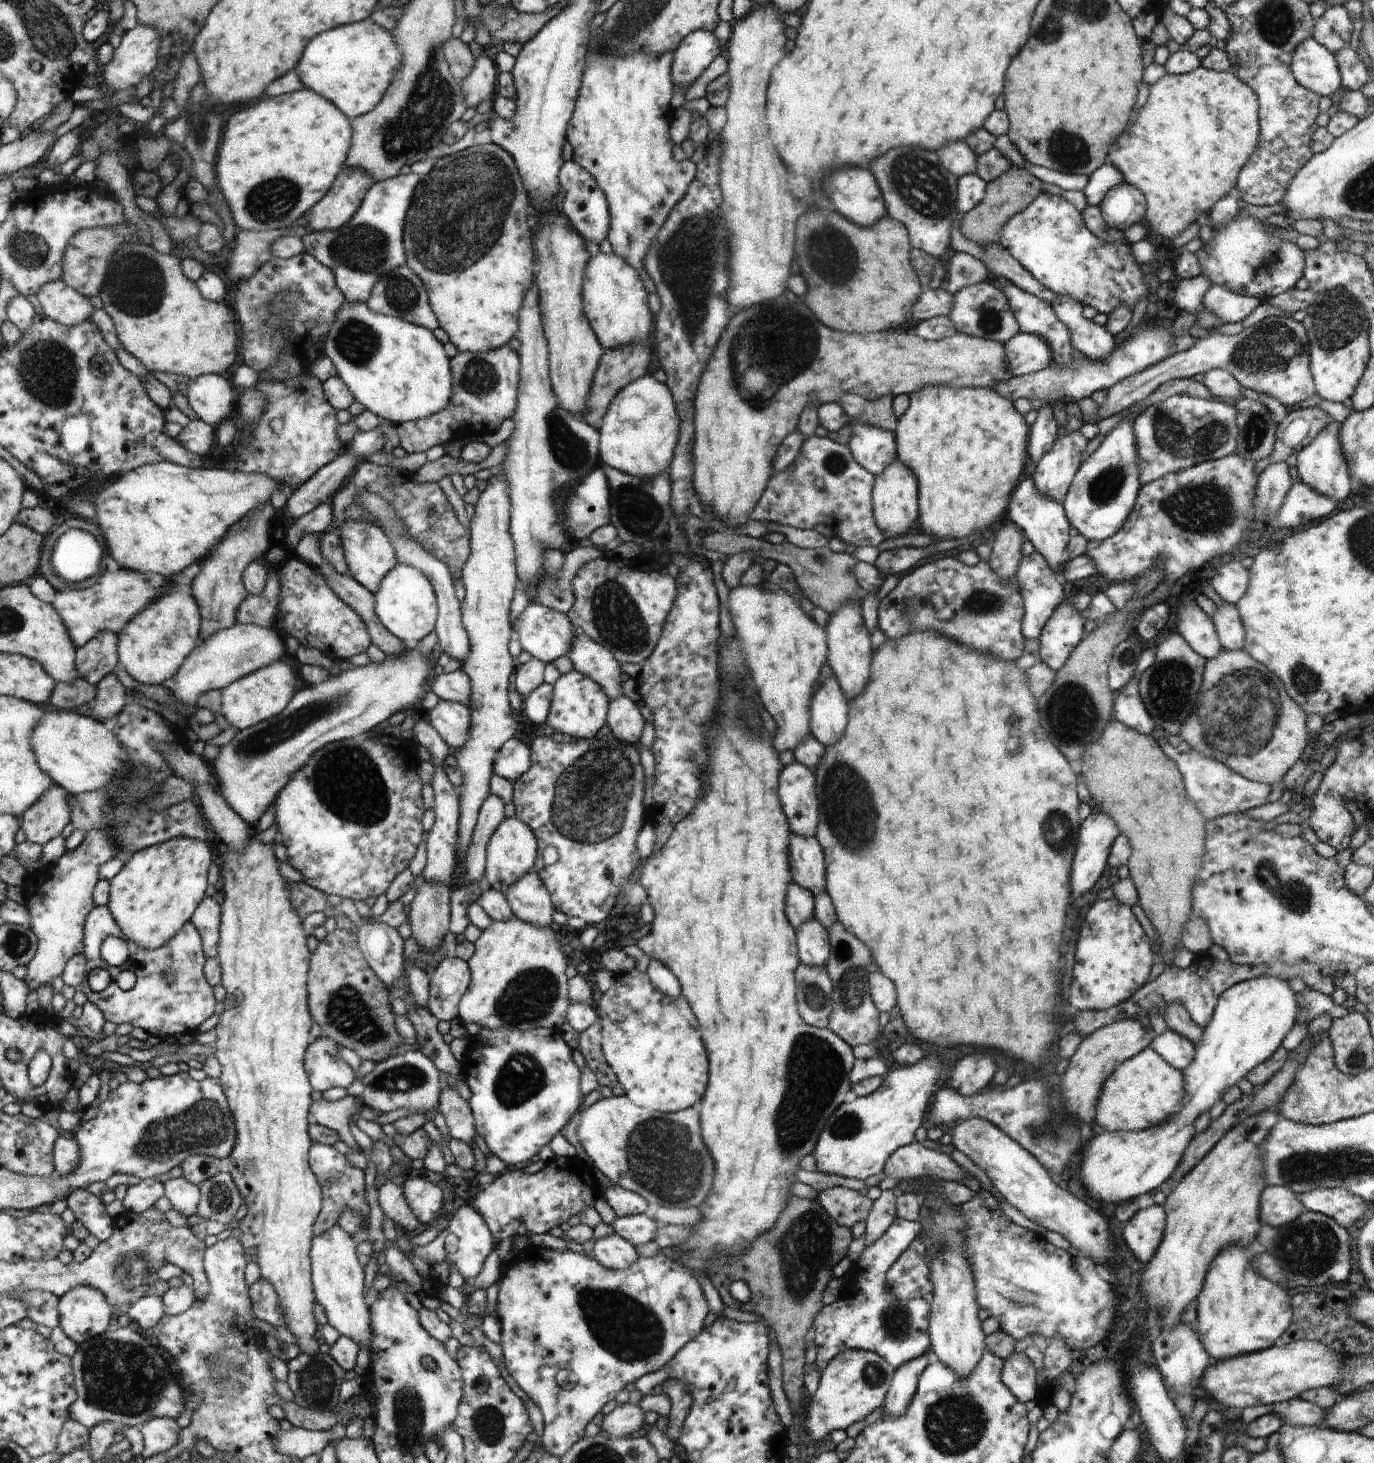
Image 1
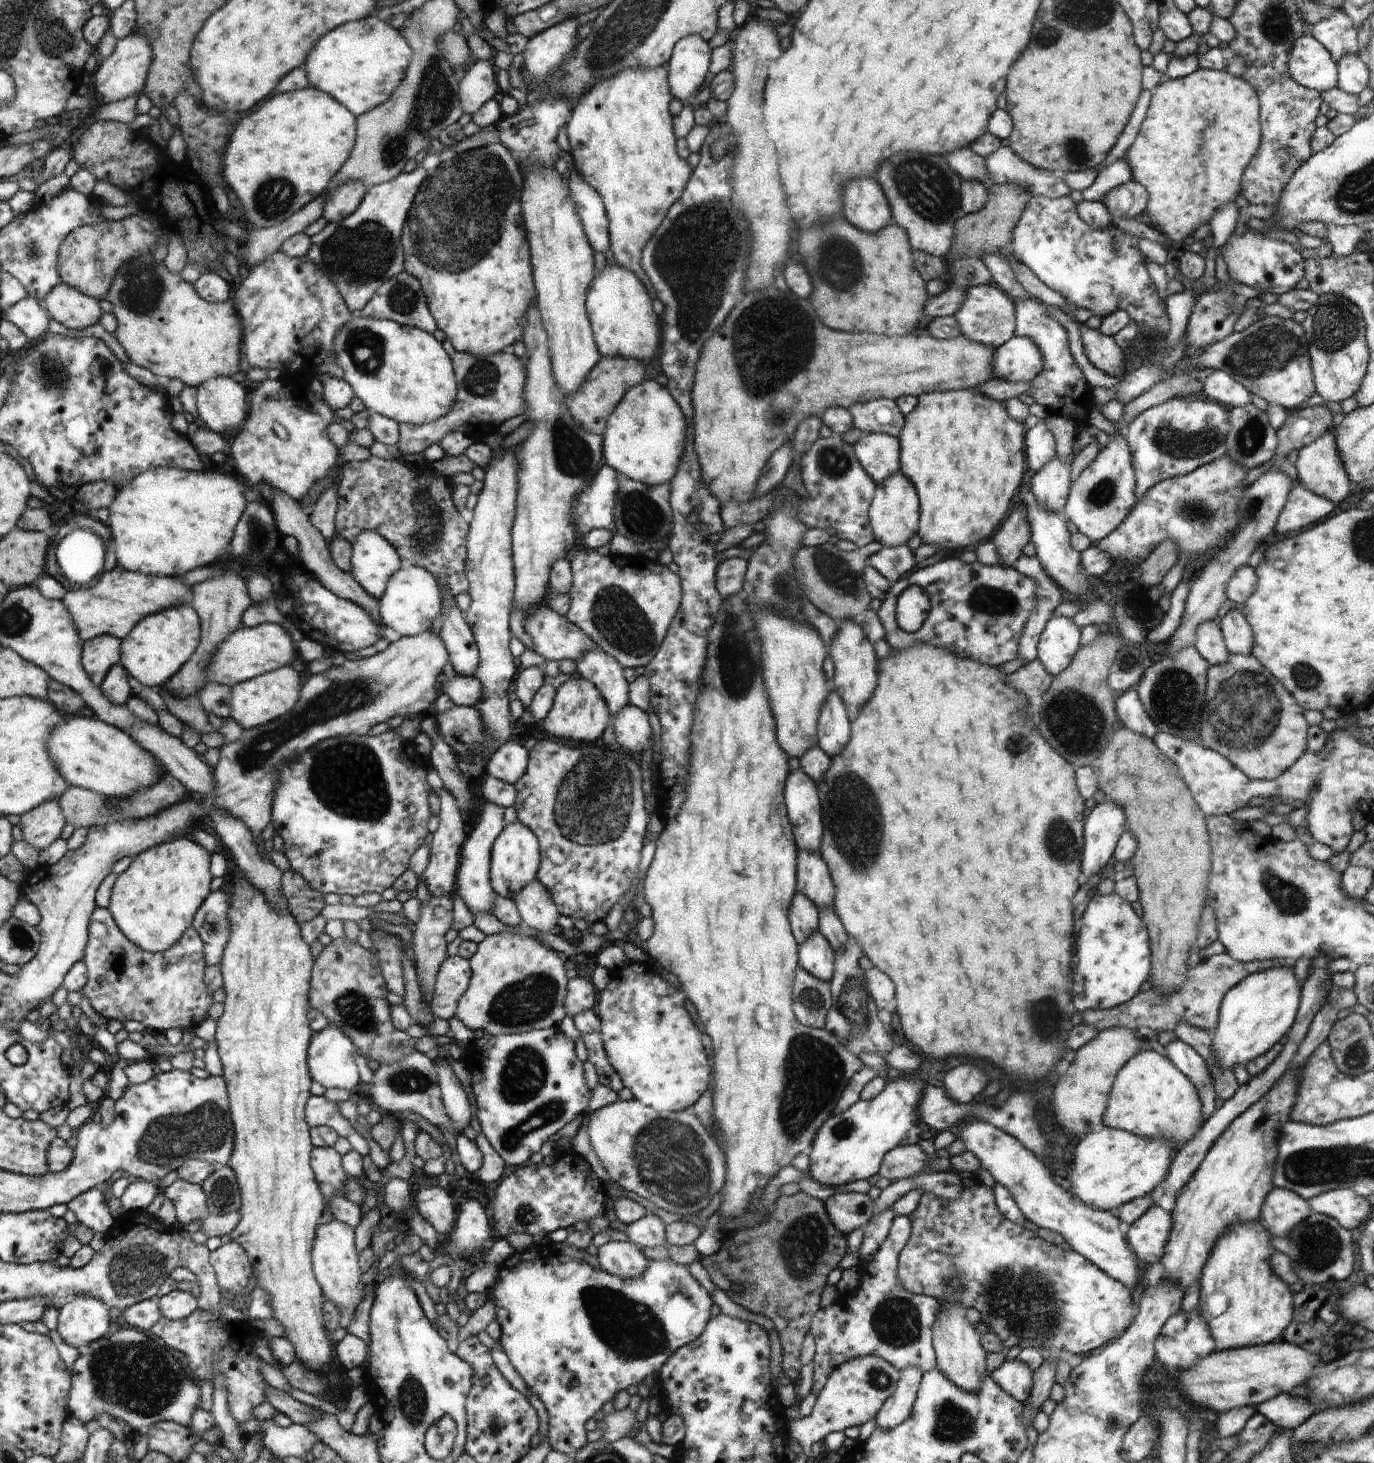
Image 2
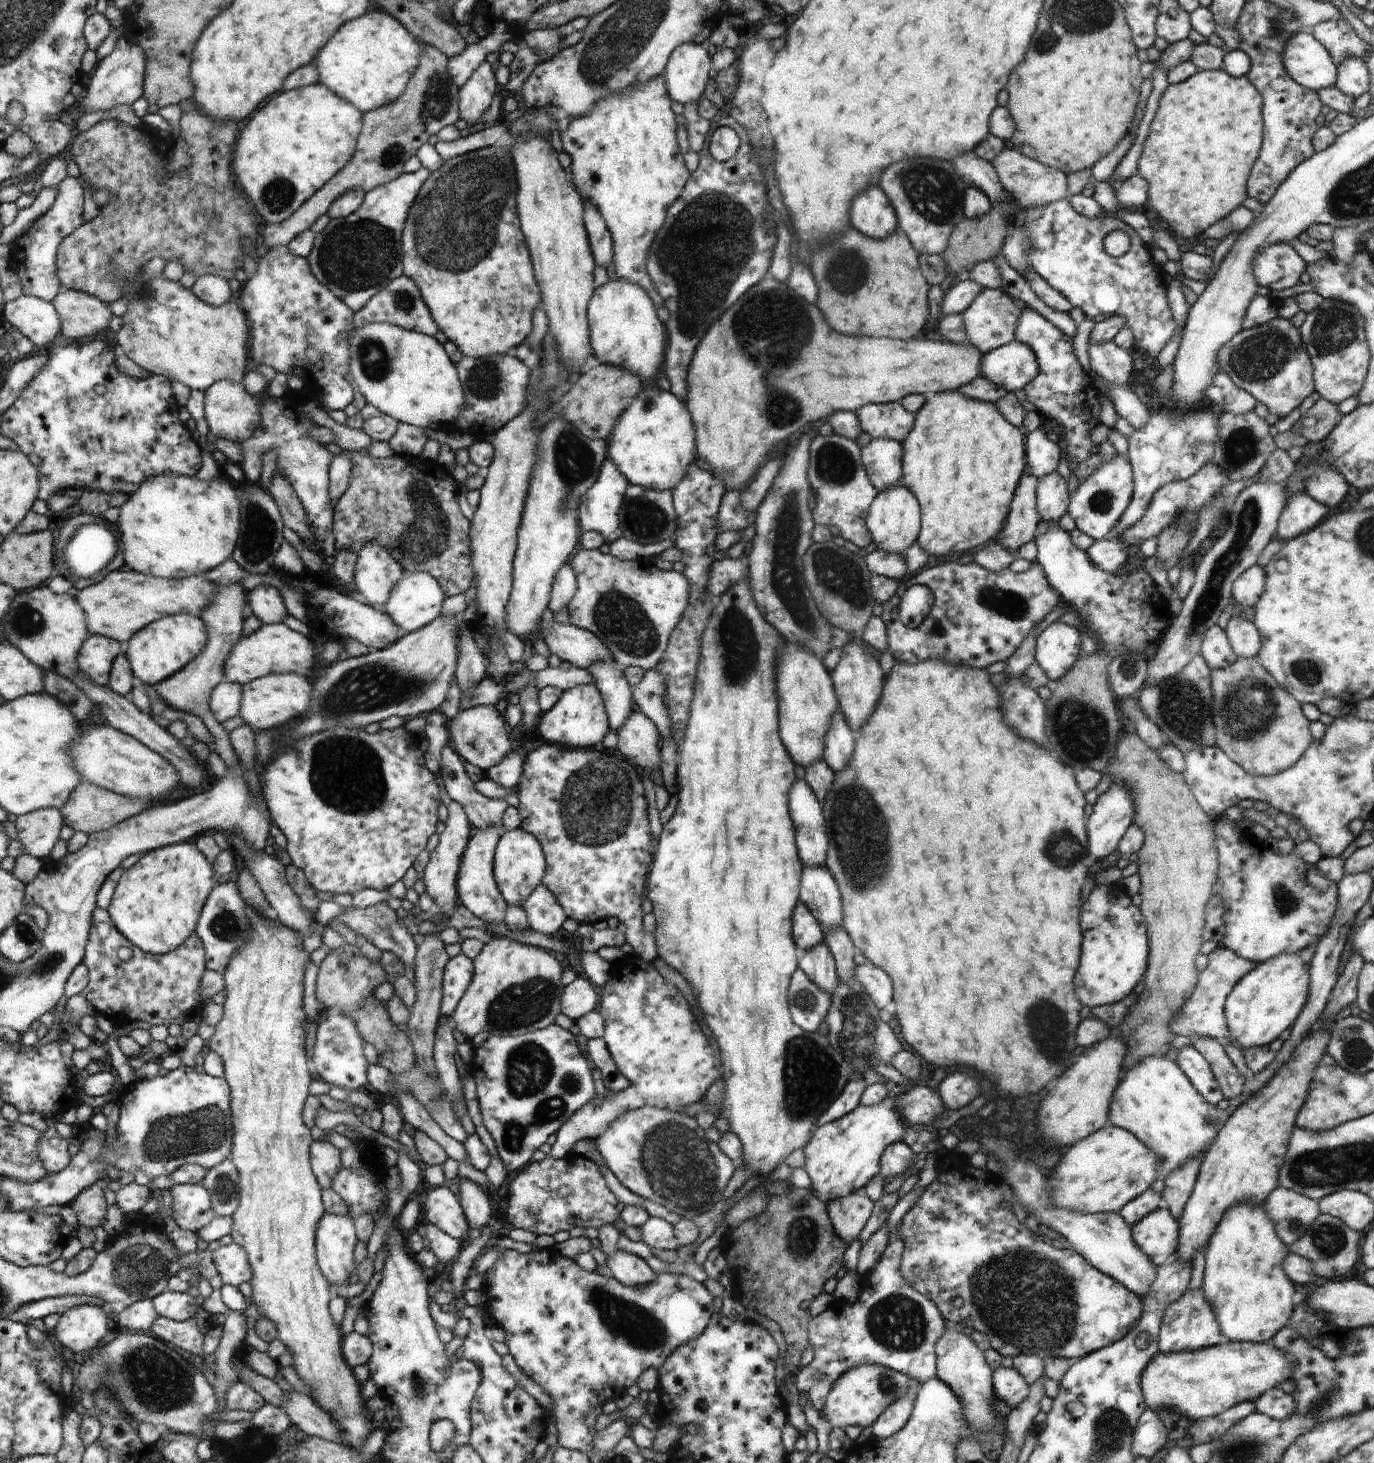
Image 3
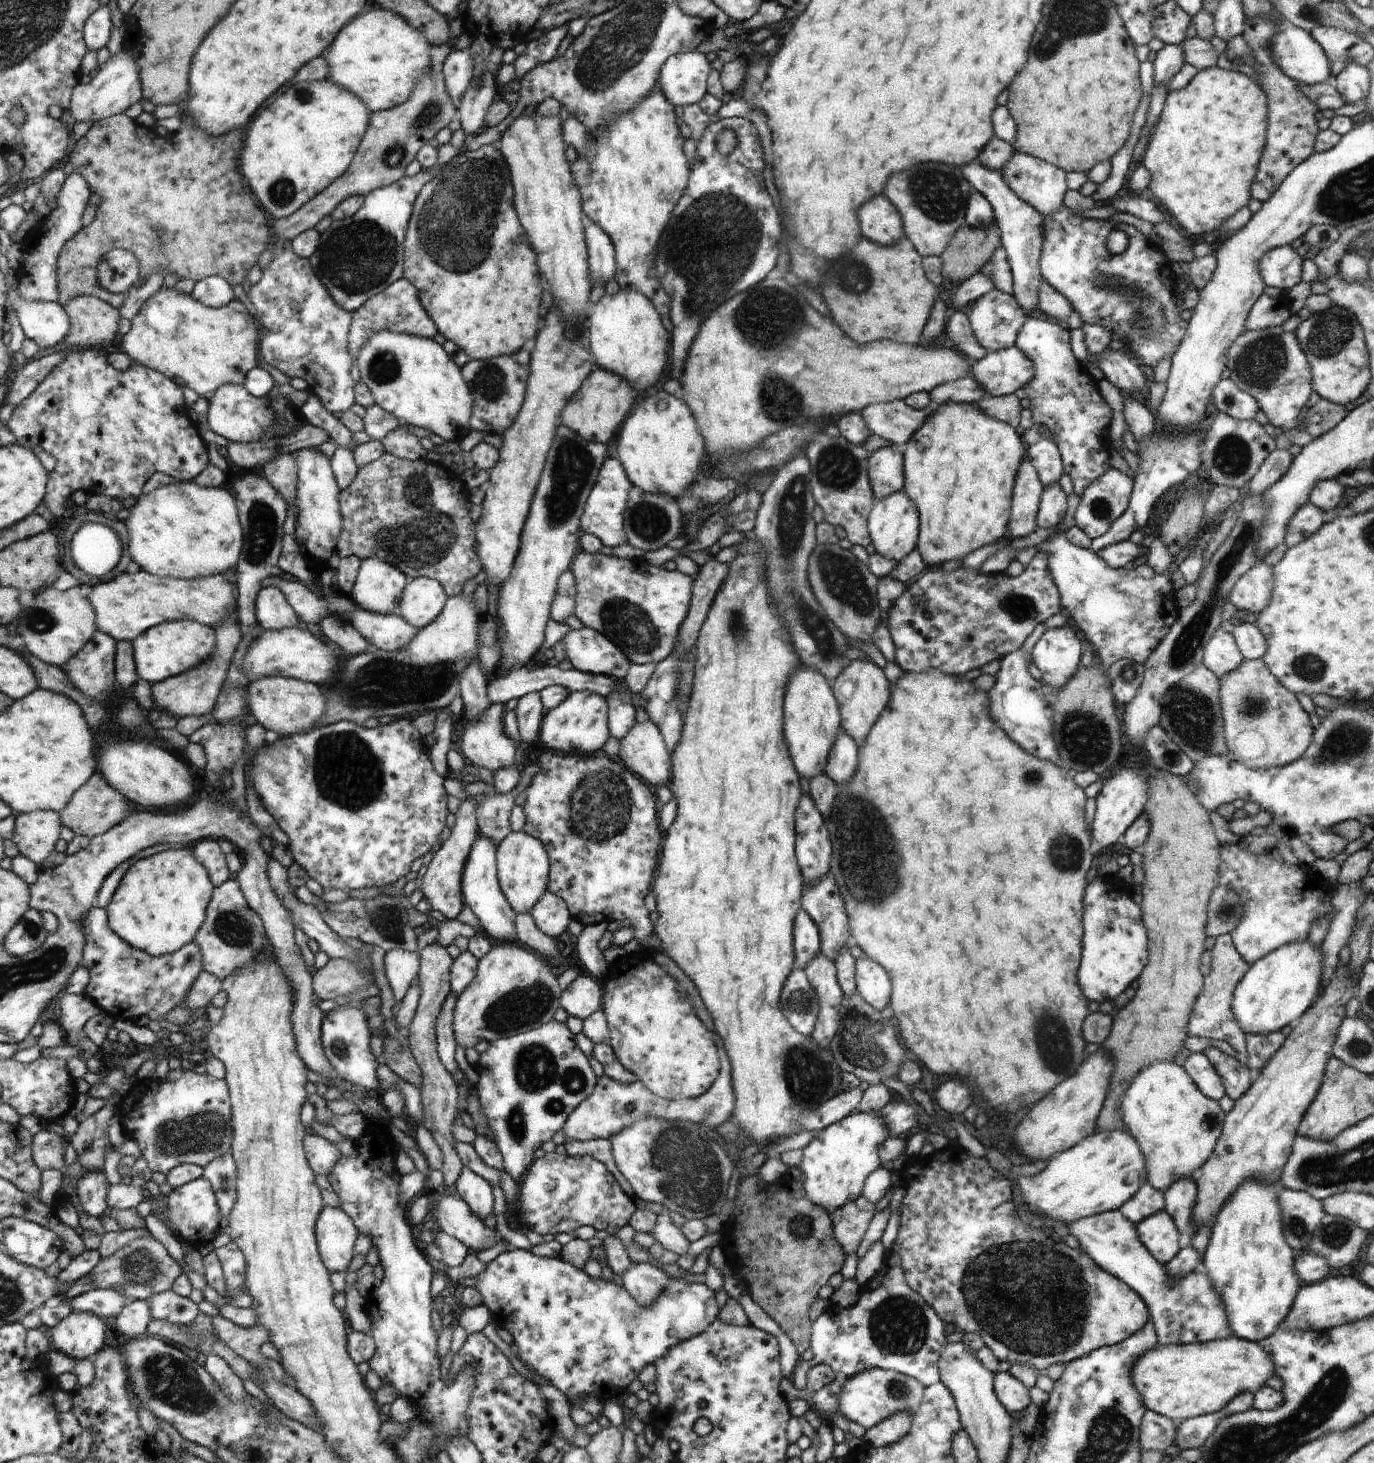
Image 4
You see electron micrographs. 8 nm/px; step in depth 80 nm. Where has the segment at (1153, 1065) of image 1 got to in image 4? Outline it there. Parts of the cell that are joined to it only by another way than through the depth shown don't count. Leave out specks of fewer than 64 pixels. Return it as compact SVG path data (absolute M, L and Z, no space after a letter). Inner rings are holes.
M1175 1062L1152 1063L1135 1076L1124 1094L1121 1100L1121 1115L1144 1155L1147 1182L1155 1189L1165 1191L1178 1179L1195 1180L1199 1168L1210 1158L1214 1150L1227 1113L1220 1109L1215 1100L1202 1094L1188 1076L1186 1069L1176 1065Z

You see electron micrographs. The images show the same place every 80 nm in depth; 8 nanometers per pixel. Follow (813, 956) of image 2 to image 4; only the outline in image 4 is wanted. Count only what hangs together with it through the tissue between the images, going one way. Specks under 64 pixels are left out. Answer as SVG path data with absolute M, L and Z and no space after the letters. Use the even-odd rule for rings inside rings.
M819 954L803 971L814 980L814 988L818 988L817 1000L822 1000L822 1008L819 1008L822 1020L818 1020L818 1028L813 1028L814 1032L809 1035L819 1047L828 1051L842 1020L840 1007L844 994L837 981L836 965L829 957Z

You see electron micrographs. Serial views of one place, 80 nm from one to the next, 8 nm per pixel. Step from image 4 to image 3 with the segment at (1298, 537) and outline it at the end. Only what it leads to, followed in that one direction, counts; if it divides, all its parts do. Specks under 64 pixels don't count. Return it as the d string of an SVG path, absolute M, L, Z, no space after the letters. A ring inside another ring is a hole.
M1306 492L1298 493L1280 513L1276 534L1285 542L1295 539L1319 525L1329 510L1329 507L1317 503Z

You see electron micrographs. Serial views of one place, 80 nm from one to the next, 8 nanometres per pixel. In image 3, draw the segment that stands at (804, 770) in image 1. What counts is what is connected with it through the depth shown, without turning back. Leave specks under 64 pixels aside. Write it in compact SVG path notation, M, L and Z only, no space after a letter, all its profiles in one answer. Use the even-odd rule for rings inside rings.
M805 780L794 784L794 792L790 792L790 812L794 812L794 824L798 824L798 852L802 852L804 867L826 867L828 858L829 837L828 825L824 817L824 809Z

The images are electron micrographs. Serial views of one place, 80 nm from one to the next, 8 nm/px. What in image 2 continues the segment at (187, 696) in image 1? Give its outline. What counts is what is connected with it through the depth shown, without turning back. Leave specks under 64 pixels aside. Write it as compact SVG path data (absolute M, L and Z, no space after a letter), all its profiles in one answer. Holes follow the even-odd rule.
M264 623L250 628L242 625L216 652L213 662L207 667L207 682L234 686L279 669L280 666L290 666L298 656L298 648L286 630L282 634L282 627L276 623Z

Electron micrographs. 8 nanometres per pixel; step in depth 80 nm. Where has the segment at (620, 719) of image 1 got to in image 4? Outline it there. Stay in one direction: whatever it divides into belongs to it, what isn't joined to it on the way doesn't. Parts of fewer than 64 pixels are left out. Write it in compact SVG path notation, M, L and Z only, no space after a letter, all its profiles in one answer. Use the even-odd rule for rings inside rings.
M652 721L636 722L620 741L619 757L632 772L650 784L669 786L673 778L673 763L660 729Z

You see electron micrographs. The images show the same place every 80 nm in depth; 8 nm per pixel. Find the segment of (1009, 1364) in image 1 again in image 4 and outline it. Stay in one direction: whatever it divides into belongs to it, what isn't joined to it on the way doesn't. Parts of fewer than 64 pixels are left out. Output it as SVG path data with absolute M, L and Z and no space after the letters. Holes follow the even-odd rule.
M997 1372L993 1388L998 1400L1001 1400L1011 1413L1023 1412L1031 1402L1026 1385L1008 1372Z

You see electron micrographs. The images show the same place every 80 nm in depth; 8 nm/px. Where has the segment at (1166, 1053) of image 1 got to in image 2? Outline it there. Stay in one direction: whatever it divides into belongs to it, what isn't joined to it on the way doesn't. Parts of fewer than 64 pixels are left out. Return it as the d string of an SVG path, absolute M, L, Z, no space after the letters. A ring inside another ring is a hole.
M1180 1039L1166 1046L1166 1050L1168 1051L1166 1057L1194 1083L1202 1101L1202 1110L1206 1120L1215 1111L1214 1102L1217 1098L1217 1092L1213 1081L1211 1081L1211 1072L1206 1061L1192 1046Z

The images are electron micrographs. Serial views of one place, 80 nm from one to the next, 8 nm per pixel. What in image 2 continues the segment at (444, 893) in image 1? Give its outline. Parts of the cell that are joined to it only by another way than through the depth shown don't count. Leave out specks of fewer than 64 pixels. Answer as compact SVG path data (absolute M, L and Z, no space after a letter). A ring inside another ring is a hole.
M449 896L431 898L427 904L421 904L420 919L414 923L416 930L413 932L412 948L414 950L414 967L418 975L418 982L421 986L423 999L428 1003L428 1008L435 993L435 980L441 964L446 960L447 943L444 936L451 928L453 921L453 899Z

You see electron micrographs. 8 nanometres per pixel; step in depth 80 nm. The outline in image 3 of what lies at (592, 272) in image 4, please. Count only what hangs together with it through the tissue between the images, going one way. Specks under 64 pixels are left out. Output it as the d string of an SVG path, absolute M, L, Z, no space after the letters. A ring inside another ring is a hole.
M586 205L584 219L596 265L608 268L612 264L614 256L611 232L600 214L600 210L595 209L592 205Z

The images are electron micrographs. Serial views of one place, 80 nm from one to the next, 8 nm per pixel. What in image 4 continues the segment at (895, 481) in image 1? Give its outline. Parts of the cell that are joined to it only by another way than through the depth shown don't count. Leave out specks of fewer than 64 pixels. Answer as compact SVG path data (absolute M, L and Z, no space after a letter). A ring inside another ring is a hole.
M898 491L882 500L878 499L878 508L874 508L874 516L870 516L869 535L874 536L875 552L888 560L900 562L909 552L917 548L920 538L920 514L913 501L904 491Z

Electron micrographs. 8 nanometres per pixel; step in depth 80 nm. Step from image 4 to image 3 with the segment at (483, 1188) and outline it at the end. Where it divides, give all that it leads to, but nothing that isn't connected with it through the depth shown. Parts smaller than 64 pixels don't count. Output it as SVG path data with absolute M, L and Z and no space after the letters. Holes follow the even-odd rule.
M467 1178L461 1179L459 1187L461 1205L465 1209L471 1232L474 1230L475 1235L479 1235L481 1228L492 1220L489 1195L486 1188L482 1189L475 1181Z

